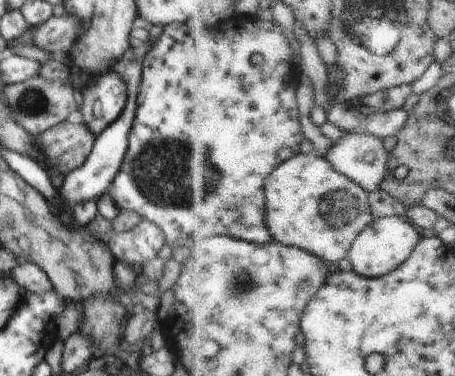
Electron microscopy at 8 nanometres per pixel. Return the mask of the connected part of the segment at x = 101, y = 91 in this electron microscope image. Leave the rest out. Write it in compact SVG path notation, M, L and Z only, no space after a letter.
M110 72L86 79L81 89L78 108L83 115L84 127L98 137L124 111L128 85L118 73Z

